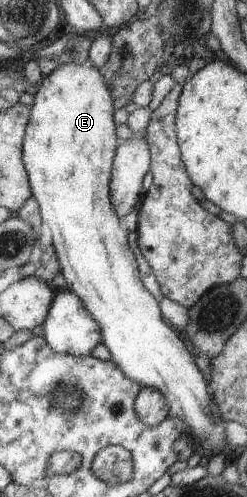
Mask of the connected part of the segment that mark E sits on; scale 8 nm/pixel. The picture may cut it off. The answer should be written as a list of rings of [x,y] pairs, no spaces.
[[[66,63],[60,65],[58,69],[54,69],[50,75],[42,76],[42,82],[34,97],[35,100],[31,106],[31,118],[23,143],[24,163],[31,181],[32,193],[39,201],[40,211],[47,227],[47,238],[54,243],[54,249],[58,251],[60,265],[62,265],[62,274],[67,284],[66,289],[71,292],[76,292],[76,295],[79,295],[80,299],[83,299],[84,305],[86,305],[88,311],[90,311],[92,315],[96,317],[96,321],[100,323],[104,335],[103,344],[110,349],[112,360],[120,365],[120,369],[122,369],[130,379],[134,379],[136,383],[140,383],[142,388],[150,387],[150,389],[156,389],[156,391],[160,391],[160,393],[166,397],[166,401],[168,401],[168,405],[170,405],[169,417],[180,419],[182,423],[188,425],[186,432],[189,434],[191,442],[197,445],[200,450],[208,456],[226,453],[226,451],[228,451],[228,429],[226,429],[226,419],[220,417],[218,411],[216,411],[215,396],[212,395],[211,384],[208,383],[207,375],[204,375],[204,372],[200,371],[196,356],[190,351],[190,347],[186,345],[186,341],[178,335],[178,332],[172,327],[172,324],[170,324],[167,319],[164,319],[164,314],[160,307],[160,300],[156,299],[156,296],[153,296],[151,291],[148,291],[148,288],[144,285],[138,260],[136,259],[136,255],[132,253],[132,249],[130,249],[130,241],[128,241],[130,232],[124,227],[123,221],[120,219],[118,211],[116,211],[115,203],[112,203],[112,171],[115,169],[115,159],[119,150],[120,141],[117,135],[118,127],[116,121],[114,121],[115,99],[111,93],[111,88],[108,87],[108,81],[105,75],[100,68],[91,63]]]

